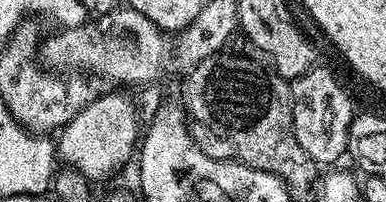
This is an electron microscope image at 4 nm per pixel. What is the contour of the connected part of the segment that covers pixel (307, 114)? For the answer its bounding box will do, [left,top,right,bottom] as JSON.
[290,67,356,167]

